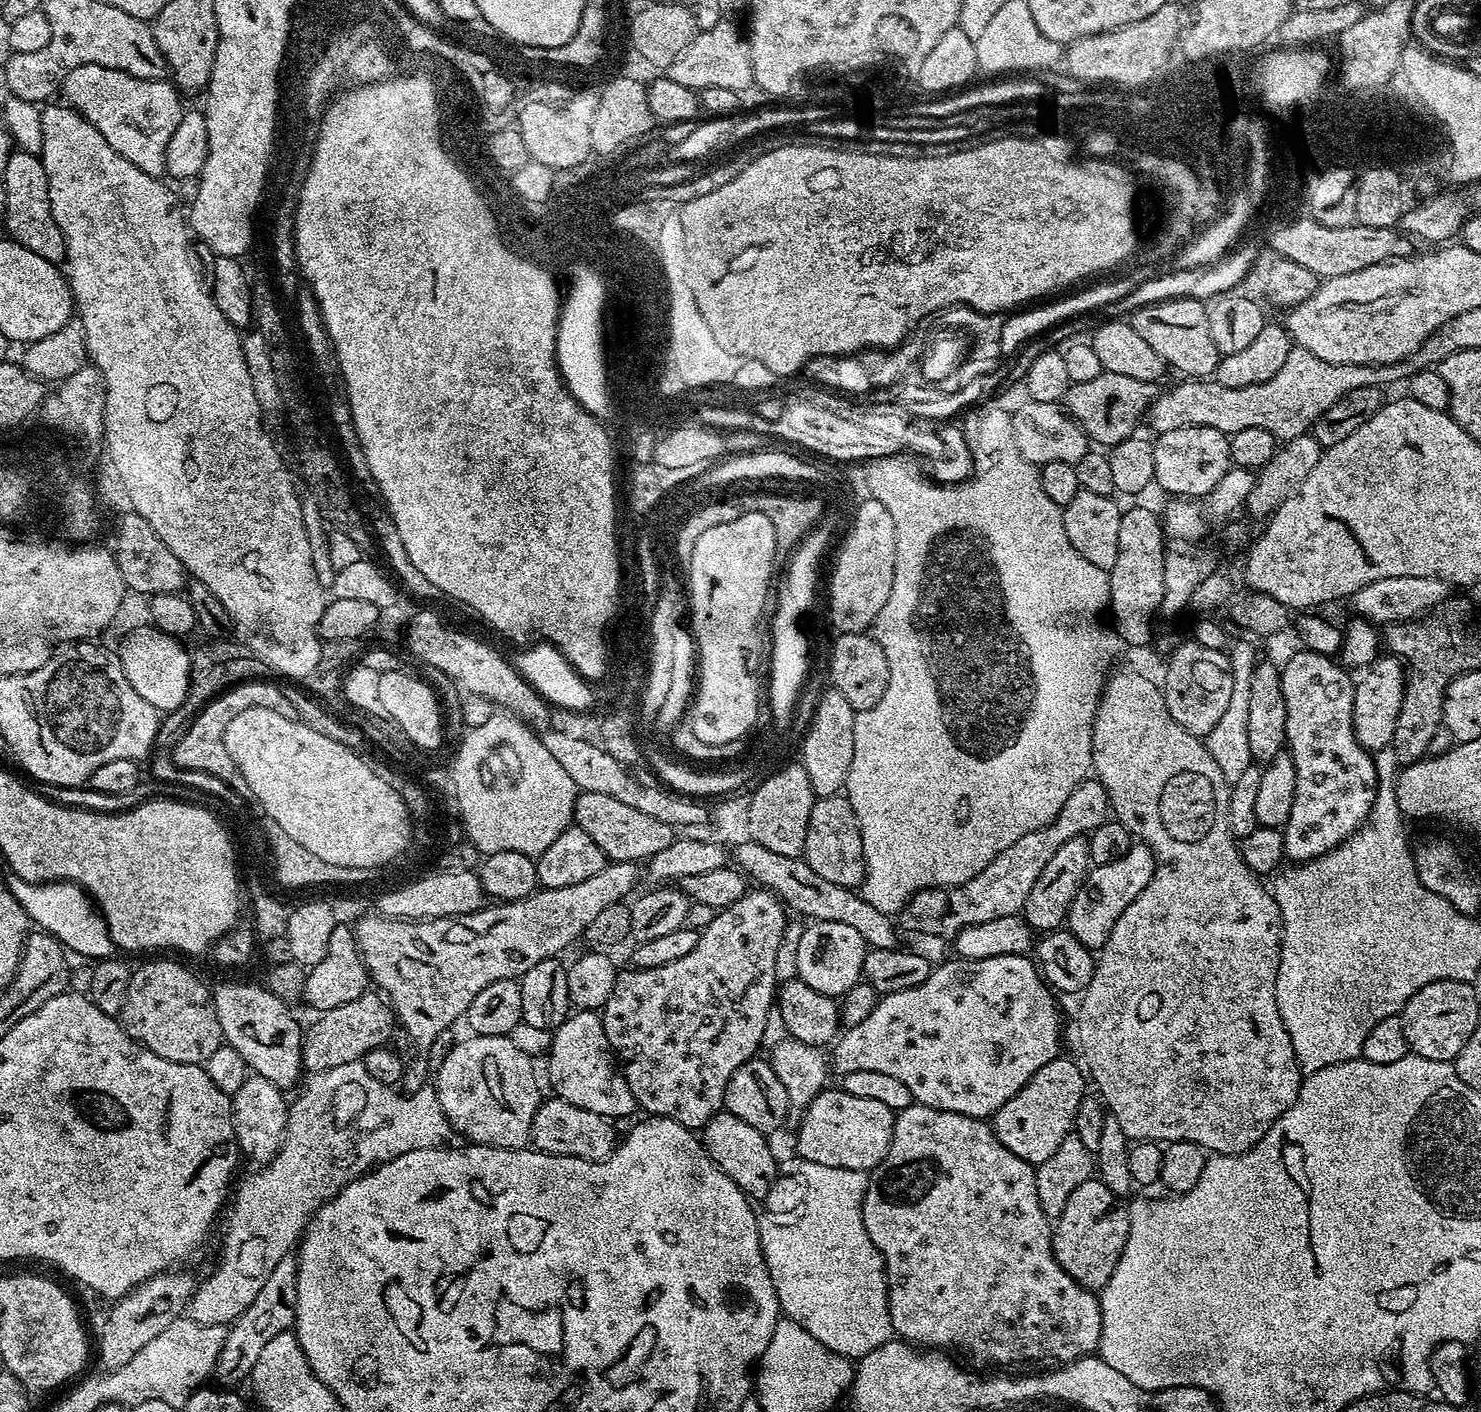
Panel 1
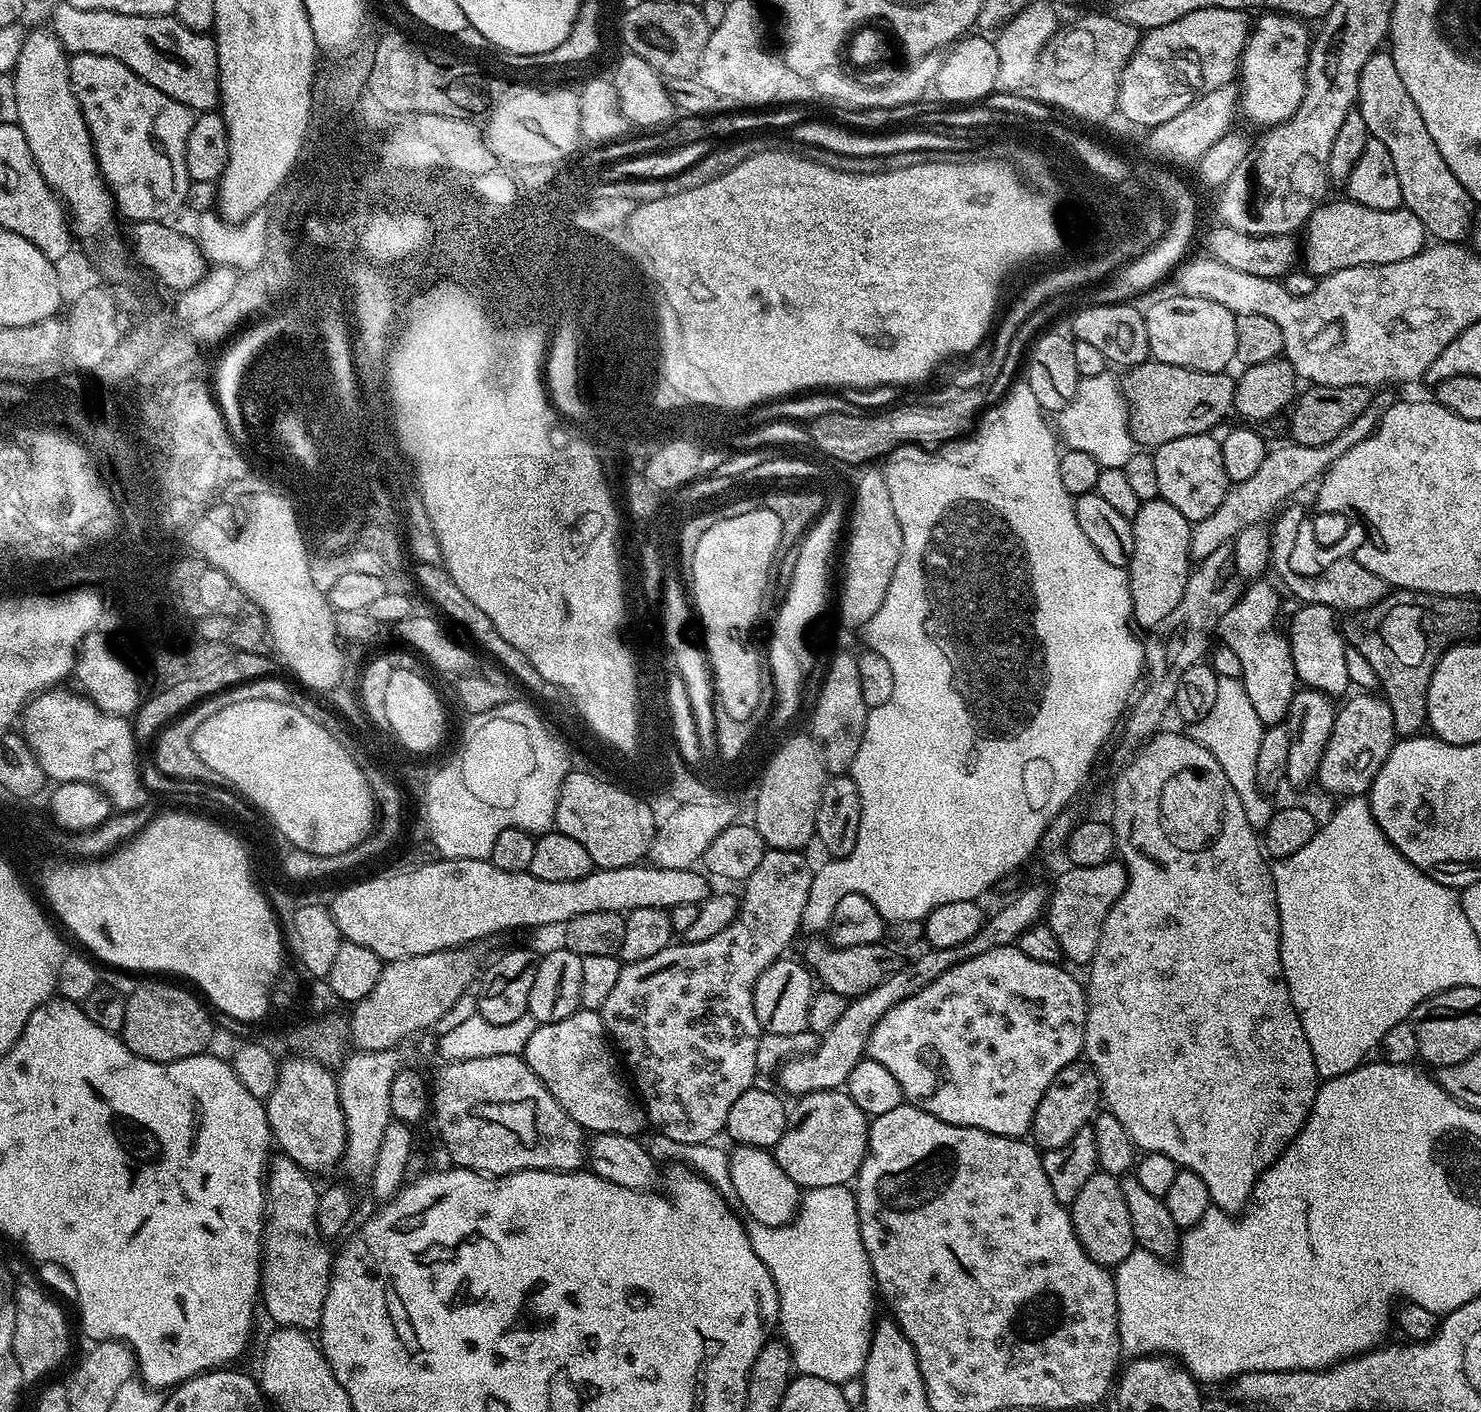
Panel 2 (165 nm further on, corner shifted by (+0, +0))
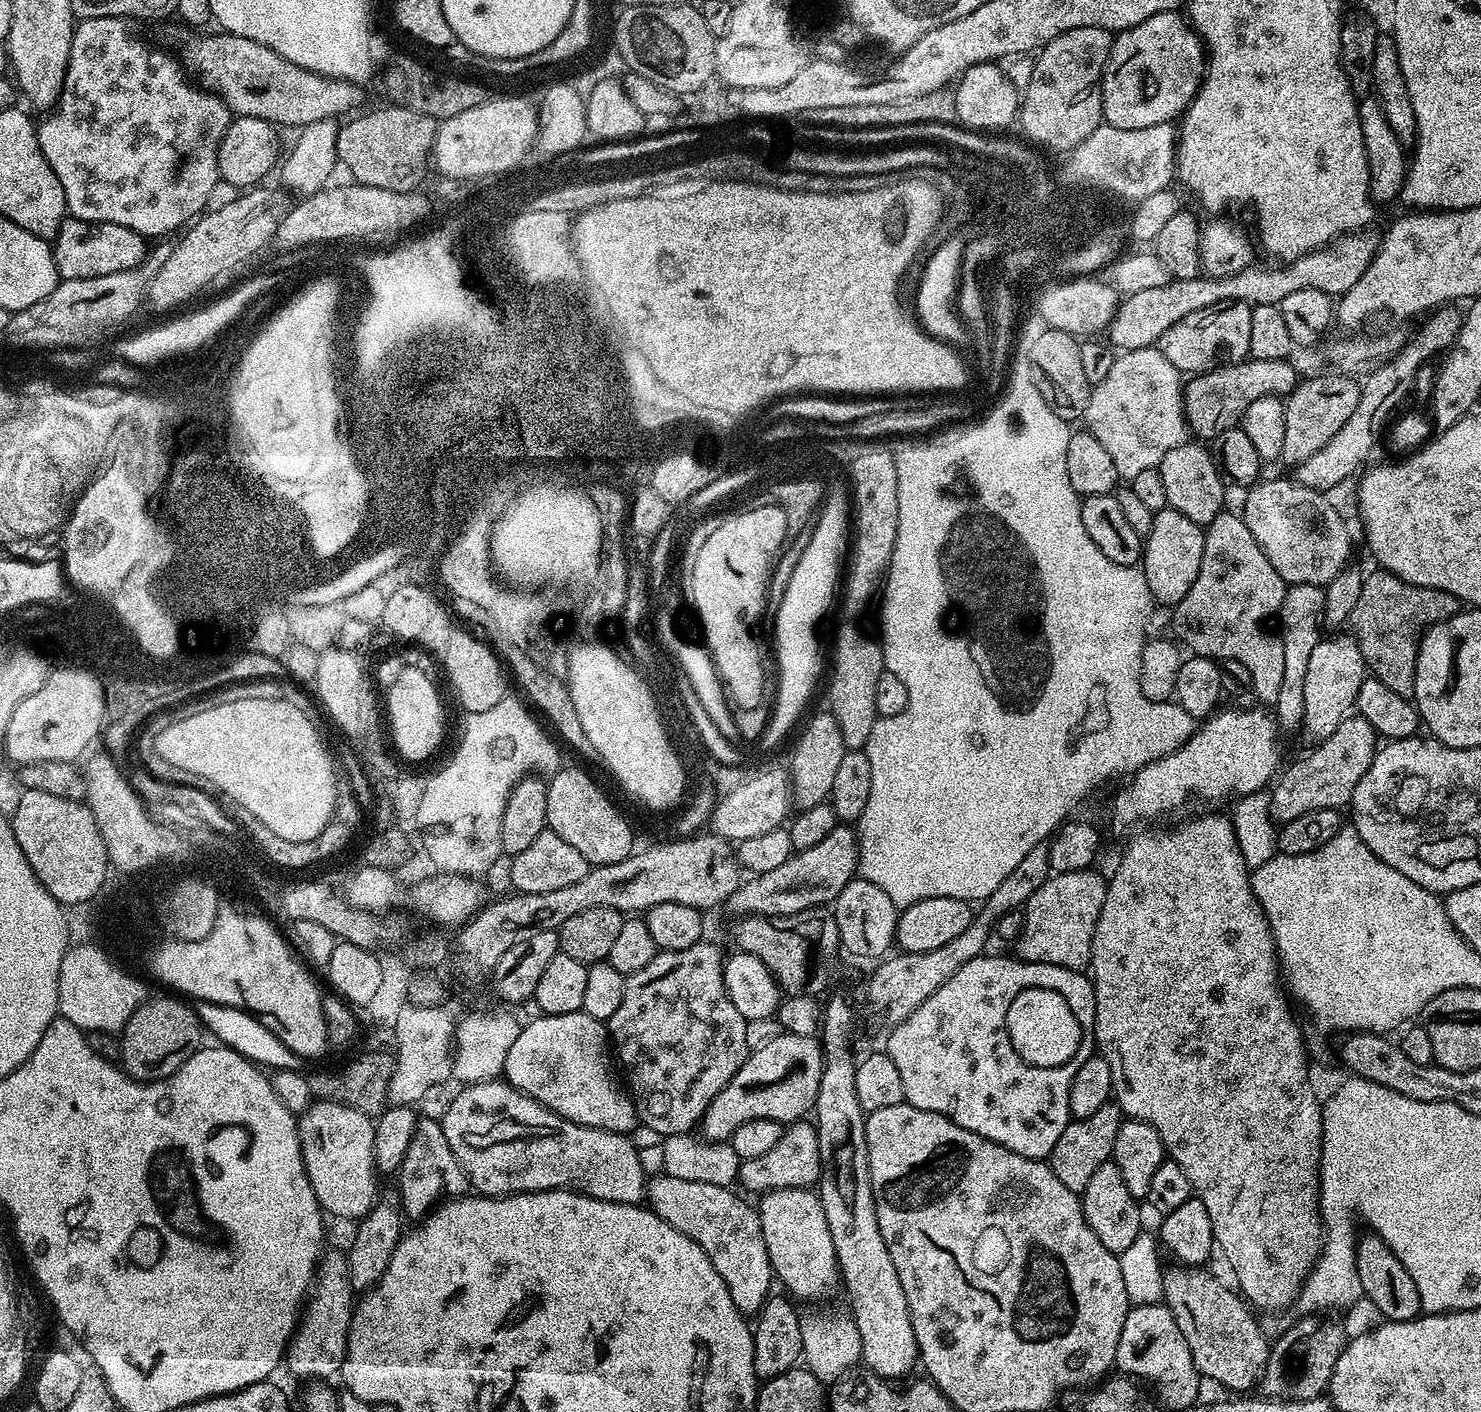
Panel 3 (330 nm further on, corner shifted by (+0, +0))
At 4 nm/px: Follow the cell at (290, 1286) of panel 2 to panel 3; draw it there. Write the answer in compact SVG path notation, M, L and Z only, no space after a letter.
M325 1251L316 1270L310 1299L303 1309L300 1323L286 1349L286 1368L300 1380L328 1382L339 1377L348 1349L348 1331L354 1311L354 1289L348 1277L348 1257L343 1251Z

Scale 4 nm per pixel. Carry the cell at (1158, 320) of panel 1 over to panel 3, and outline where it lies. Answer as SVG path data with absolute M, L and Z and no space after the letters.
M1227 300L1206 306L1202 310L1194 310L1194 314L1186 314L1186 318L1174 322L1174 326L1170 326L1166 334L1162 334L1159 350L1166 354L1170 366L1174 366L1181 374L1209 372L1249 359L1252 309L1253 305L1241 300Z

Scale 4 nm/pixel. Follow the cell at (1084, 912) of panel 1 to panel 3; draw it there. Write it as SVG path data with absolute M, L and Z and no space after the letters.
M1096 870L1087 872L1057 872L1048 877L1038 890L1024 905L1024 925L1020 928L1020 935L1014 941L1015 955L1026 962L1035 964L1053 964L1063 968L1084 970L1092 963L1092 943L1094 930L1098 926L1098 918L1102 914L1102 902L1106 902L1108 880L1100 877Z

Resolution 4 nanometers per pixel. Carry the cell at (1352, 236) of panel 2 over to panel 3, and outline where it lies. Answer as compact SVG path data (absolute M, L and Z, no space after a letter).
M1368 230L1345 232L1343 236L1322 248L1315 248L1305 256L1272 266L1276 268L1267 268L1264 264L1253 262L1232 276L1197 274L1189 280L1169 279L1166 286L1138 290L1138 294L1130 294L1119 301L1114 318L1106 329L1107 339L1125 352L1151 348L1159 345L1162 334L1166 334L1174 322L1186 318L1186 314L1194 314L1194 310L1202 310L1227 300L1241 300L1253 306L1279 306L1282 298L1287 298L1294 290L1322 290L1327 296L1339 298L1346 290L1350 290L1350 286L1354 286L1354 282L1358 282L1358 278L1362 278L1362 274L1366 274L1370 262L1376 257L1378 240L1370 233Z

